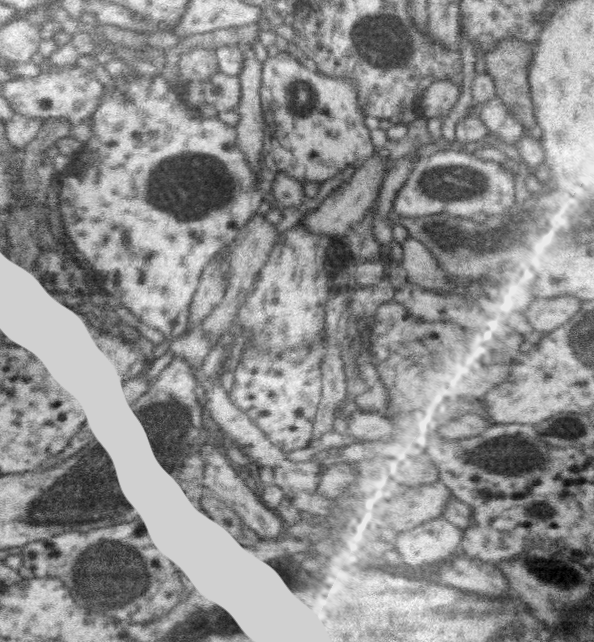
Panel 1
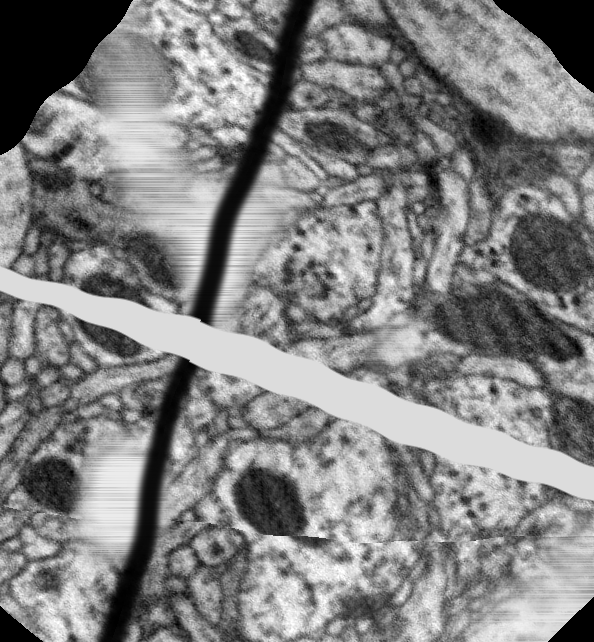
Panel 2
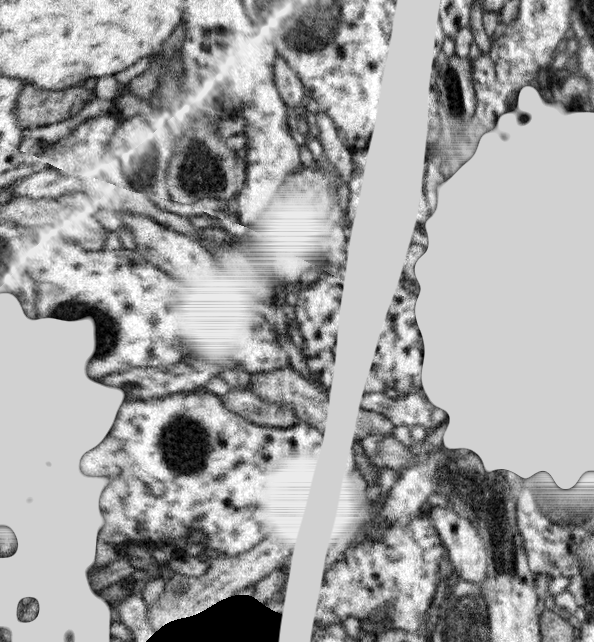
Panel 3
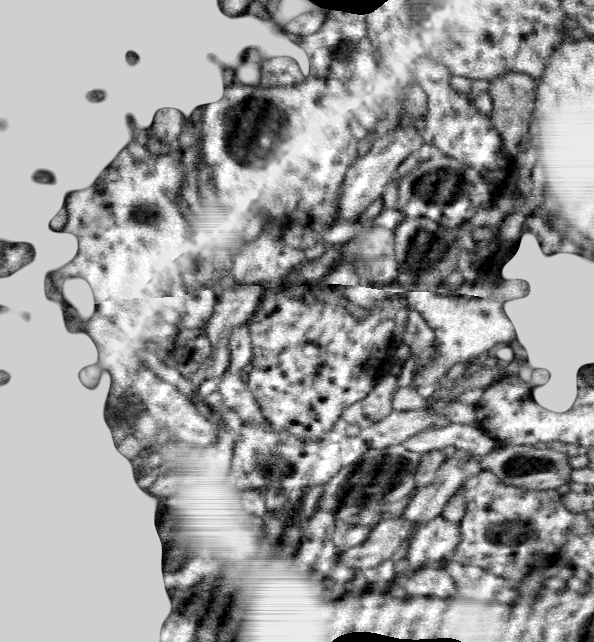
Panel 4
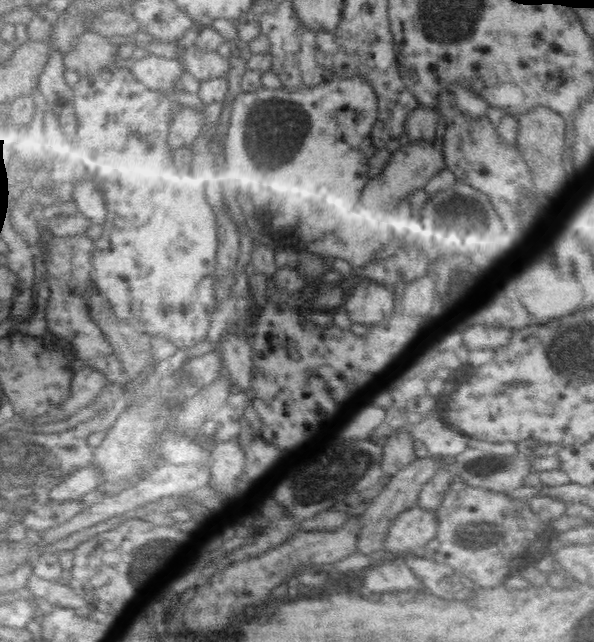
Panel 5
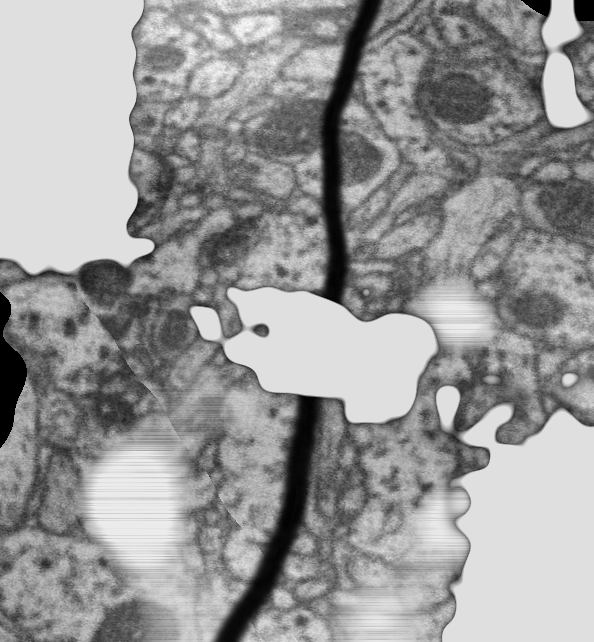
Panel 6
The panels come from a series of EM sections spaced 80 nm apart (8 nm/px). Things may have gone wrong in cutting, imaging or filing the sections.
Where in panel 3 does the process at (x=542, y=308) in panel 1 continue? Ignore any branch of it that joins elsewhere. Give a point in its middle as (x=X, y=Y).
(x=290, y=86)

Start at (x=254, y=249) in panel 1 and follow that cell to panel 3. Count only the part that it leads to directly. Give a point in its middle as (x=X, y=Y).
(x=287, y=385)

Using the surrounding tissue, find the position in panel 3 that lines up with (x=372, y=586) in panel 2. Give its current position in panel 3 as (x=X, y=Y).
(x=185, y=542)

